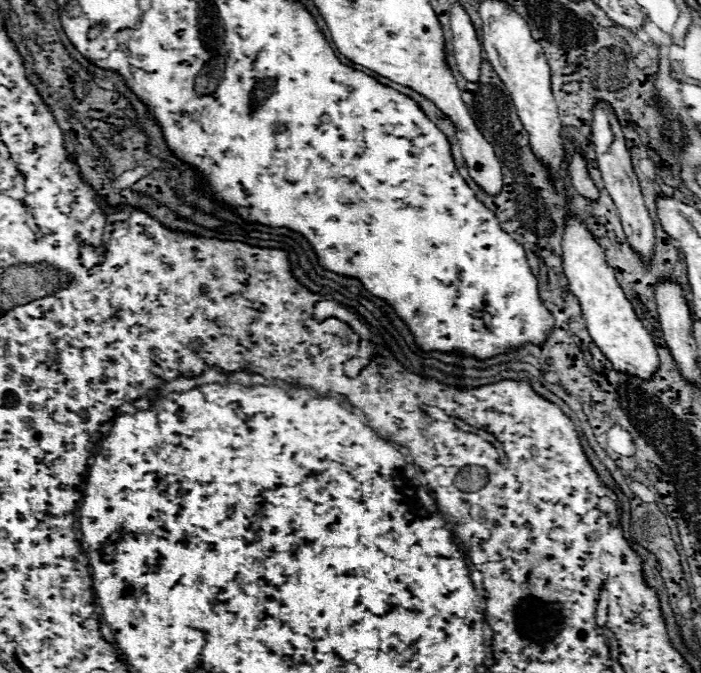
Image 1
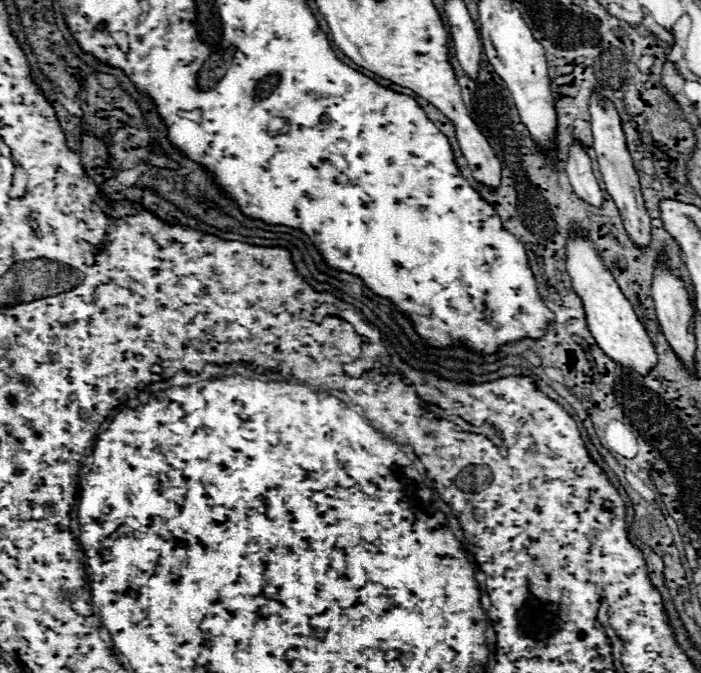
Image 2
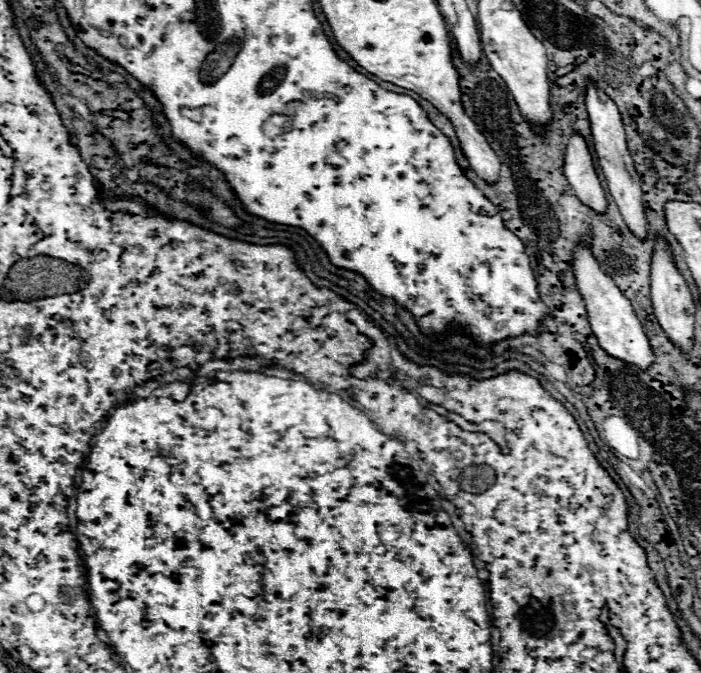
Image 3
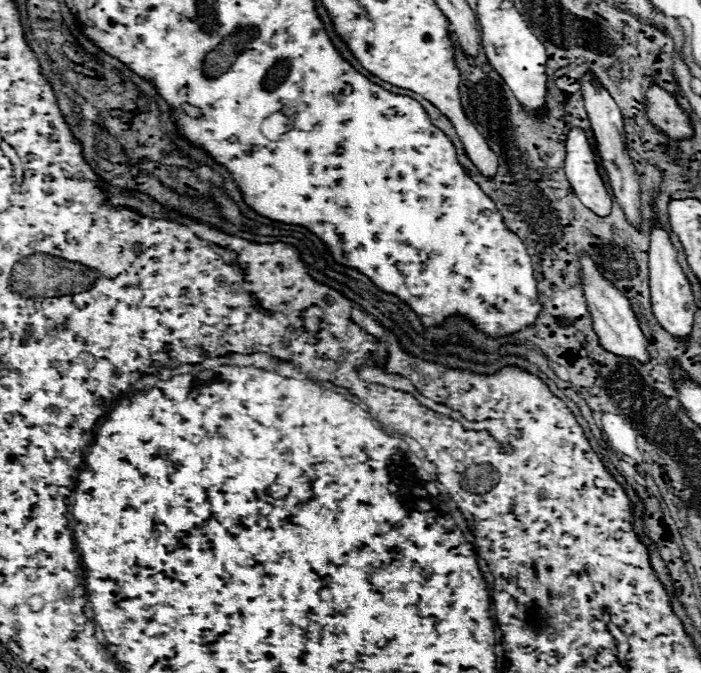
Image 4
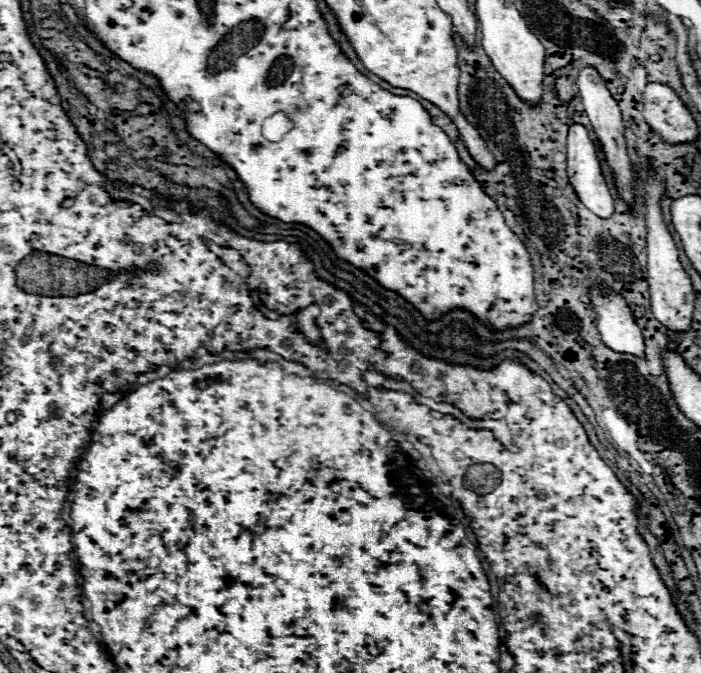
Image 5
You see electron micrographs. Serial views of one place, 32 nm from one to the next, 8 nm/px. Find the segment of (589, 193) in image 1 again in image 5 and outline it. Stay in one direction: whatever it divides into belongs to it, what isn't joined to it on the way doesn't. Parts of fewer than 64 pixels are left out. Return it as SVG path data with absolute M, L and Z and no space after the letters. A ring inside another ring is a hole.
M580 124L570 126L566 148L568 148L566 172L568 172L568 180L570 180L570 184L574 188L574 192L578 192L578 198L582 200L582 204L586 204L586 208L590 208L596 216L610 218L612 212L614 212L614 198L612 198L612 194L608 190L608 184L604 180L600 160L598 160L598 154L596 154L596 146L592 144L592 140L588 136L588 130L584 126L580 126Z

